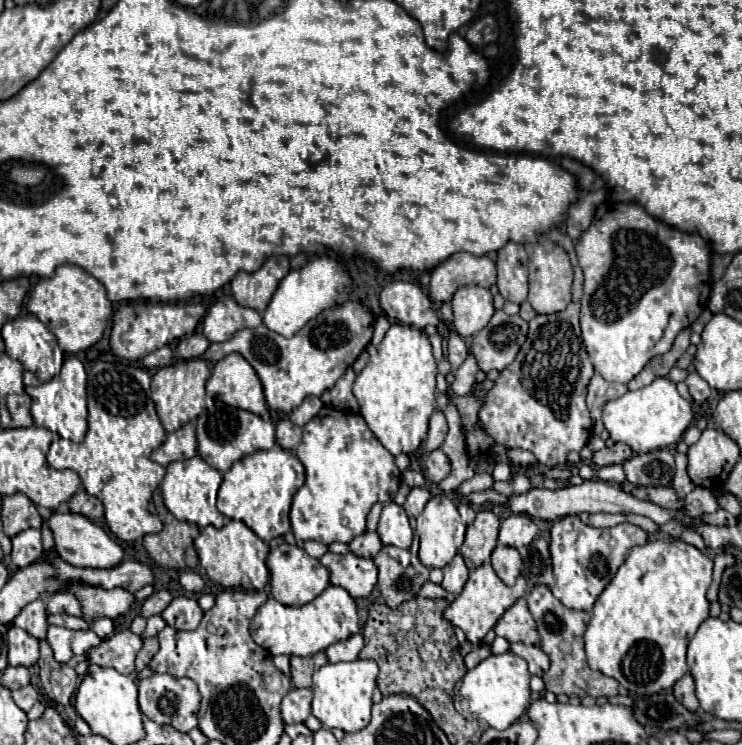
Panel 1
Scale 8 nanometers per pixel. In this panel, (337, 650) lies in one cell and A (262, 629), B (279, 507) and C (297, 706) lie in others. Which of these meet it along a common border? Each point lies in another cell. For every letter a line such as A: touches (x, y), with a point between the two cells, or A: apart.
A: touches (342, 640)
B: apart
C: apart

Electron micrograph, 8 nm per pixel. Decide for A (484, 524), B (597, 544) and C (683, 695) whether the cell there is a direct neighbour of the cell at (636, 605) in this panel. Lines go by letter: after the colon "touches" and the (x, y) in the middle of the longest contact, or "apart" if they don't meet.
A: apart
B: touches (616, 572)
C: touches (679, 679)

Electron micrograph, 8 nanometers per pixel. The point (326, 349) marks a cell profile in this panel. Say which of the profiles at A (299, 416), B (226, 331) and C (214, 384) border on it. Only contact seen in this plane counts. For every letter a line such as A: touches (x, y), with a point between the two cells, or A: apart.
A: touches (302, 402)
B: touches (235, 332)
C: touches (253, 370)

